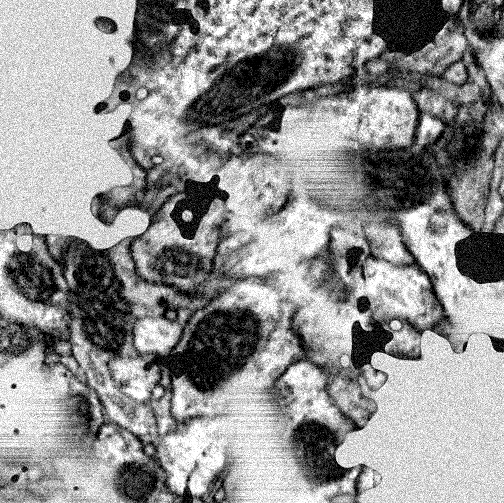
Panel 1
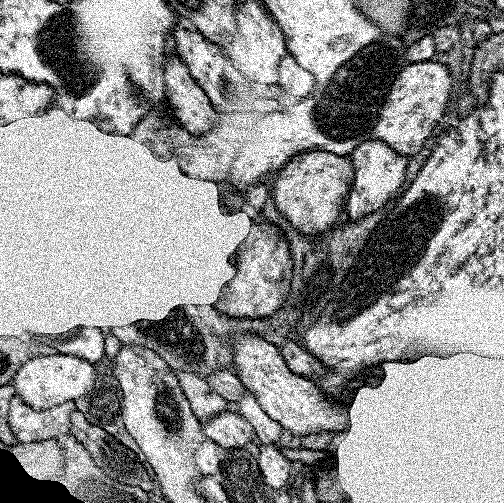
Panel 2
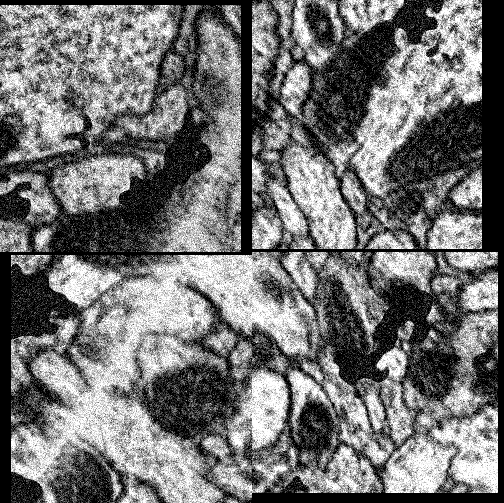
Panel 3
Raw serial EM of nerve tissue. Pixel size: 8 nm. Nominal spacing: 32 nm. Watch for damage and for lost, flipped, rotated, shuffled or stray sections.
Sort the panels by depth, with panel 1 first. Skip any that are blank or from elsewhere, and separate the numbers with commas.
1, 2, 3

